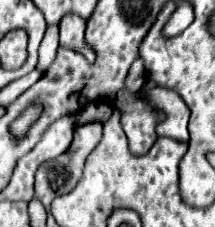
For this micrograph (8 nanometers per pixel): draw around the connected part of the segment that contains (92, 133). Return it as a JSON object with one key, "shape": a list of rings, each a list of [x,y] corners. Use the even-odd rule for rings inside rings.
{"shape":[[[102,123],[76,125],[68,151],[38,167],[34,197],[44,205],[46,211],[50,209],[54,197],[70,193],[74,189],[72,183],[80,181],[86,157],[98,145],[100,137],[102,137]]]}

